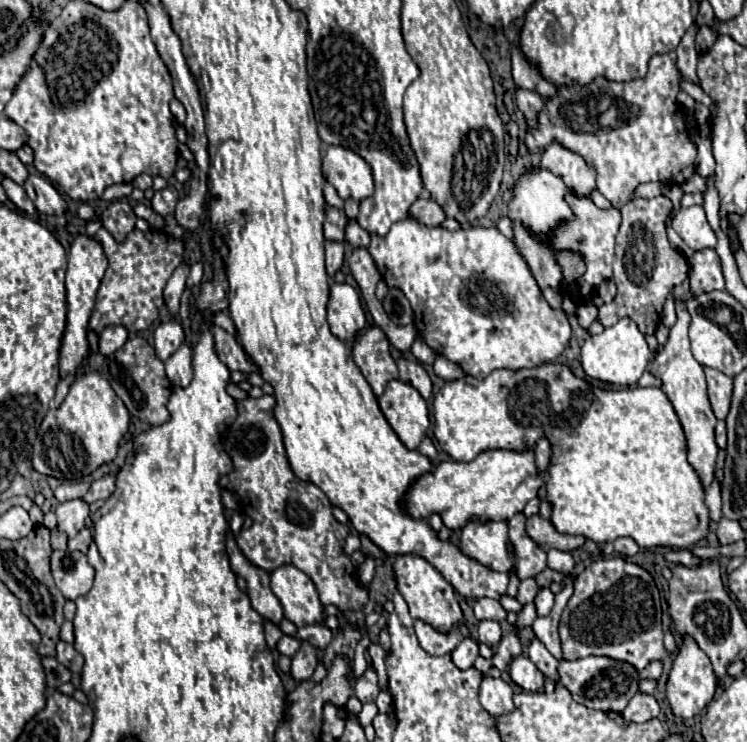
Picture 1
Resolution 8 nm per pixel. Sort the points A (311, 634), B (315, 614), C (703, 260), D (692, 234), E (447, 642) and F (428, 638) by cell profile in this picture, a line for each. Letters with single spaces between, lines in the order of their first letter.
A
B
C
D
E F

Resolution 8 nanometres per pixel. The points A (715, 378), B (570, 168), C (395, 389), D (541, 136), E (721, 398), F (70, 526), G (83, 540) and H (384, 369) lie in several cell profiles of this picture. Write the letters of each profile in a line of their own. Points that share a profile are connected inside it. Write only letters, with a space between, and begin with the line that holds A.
A E
B
C
D
F
G
H

